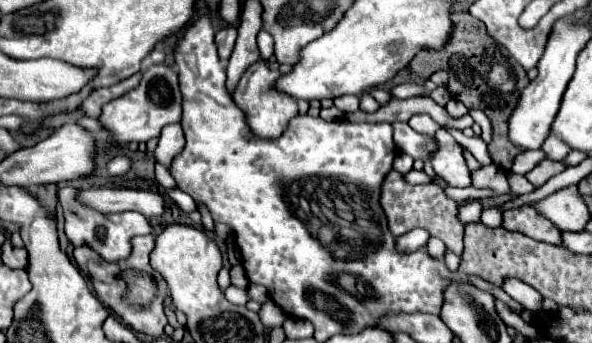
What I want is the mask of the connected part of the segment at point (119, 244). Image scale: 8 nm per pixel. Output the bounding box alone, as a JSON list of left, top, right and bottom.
[58,188,152,262]

